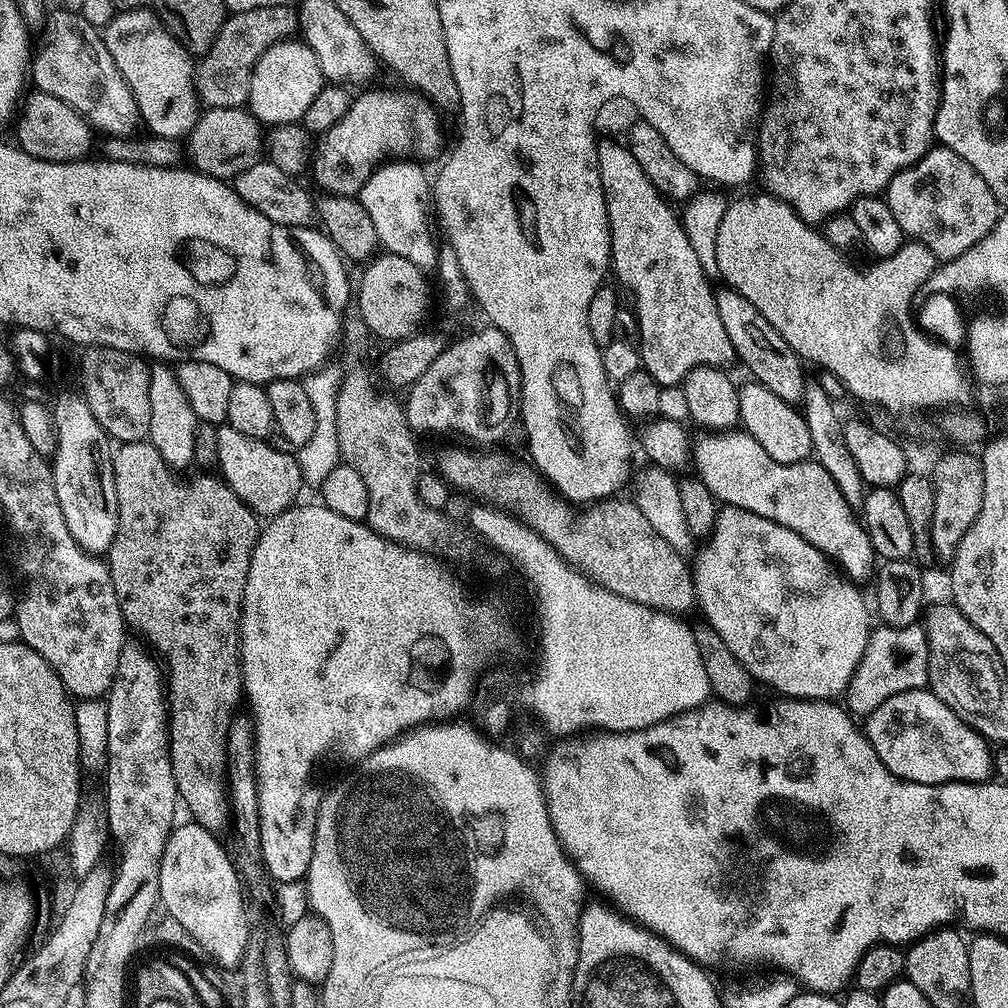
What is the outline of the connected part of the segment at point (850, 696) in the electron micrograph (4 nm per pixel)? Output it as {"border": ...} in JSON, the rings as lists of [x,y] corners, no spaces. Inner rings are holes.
{"border":[[[917,622],[901,628],[879,627],[869,631],[866,650],[842,697],[847,711],[856,718],[867,718],[886,702],[886,698],[894,698],[894,694],[928,688],[928,633],[925,625]]]}

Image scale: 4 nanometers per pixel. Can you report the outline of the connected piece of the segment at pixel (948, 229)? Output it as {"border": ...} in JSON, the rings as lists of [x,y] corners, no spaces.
{"border":[[[933,146],[916,164],[903,168],[889,182],[886,199],[890,211],[902,226],[905,237],[917,244],[925,244],[937,261],[953,260],[970,246],[982,242],[1000,221],[1002,205],[995,194],[982,182],[978,170],[970,166],[954,150]]]}

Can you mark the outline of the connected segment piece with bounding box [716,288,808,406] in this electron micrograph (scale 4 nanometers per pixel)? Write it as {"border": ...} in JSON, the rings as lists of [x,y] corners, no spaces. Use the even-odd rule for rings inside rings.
{"border":[[[729,288],[720,290],[716,295],[718,302],[718,314],[721,315],[722,326],[726,329],[726,334],[729,335],[730,344],[733,353],[744,364],[745,368],[753,375],[751,376],[757,383],[766,386],[772,394],[775,394],[787,404],[798,406],[804,401],[805,390],[808,385],[808,378],[804,376],[804,362],[796,351],[791,350],[790,344],[778,334],[774,326],[759,314],[754,306],[750,306],[746,298]]]}

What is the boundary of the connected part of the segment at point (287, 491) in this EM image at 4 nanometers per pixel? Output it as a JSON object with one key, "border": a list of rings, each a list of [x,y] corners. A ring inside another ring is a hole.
{"border":[[[225,422],[217,427],[217,465],[219,475],[242,498],[257,517],[280,516],[297,503],[302,481],[300,461],[291,451],[275,448],[268,440],[255,440]],[[288,451],[288,452],[283,452]]]}

